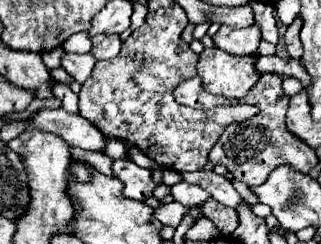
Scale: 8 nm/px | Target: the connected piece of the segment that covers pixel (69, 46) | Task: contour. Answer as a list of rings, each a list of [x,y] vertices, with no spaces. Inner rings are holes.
[[[81,31],[70,36],[62,45],[64,51],[74,54],[86,54],[91,51],[92,42],[87,31]]]

